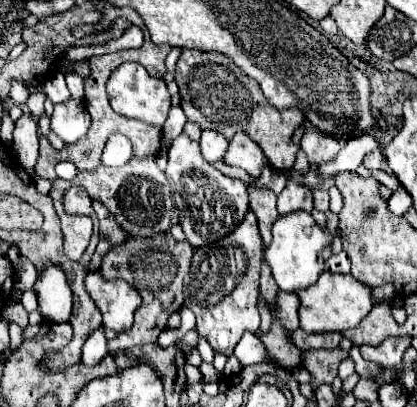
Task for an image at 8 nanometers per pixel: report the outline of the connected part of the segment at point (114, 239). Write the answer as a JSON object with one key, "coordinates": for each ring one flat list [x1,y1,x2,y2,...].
{"coordinates":[[93,201,93,209,95,209,97,219,99,219,101,241,99,241,99,245,97,245,97,249,95,249,93,257,91,257,89,269,91,271,97,271,99,265,101,265,101,261,103,261,103,257,105,257,105,253,109,249,113,249,115,245,123,243,127,239,127,233,117,225,117,221,111,217,111,213,107,213,105,205,99,205,99,201]]}

